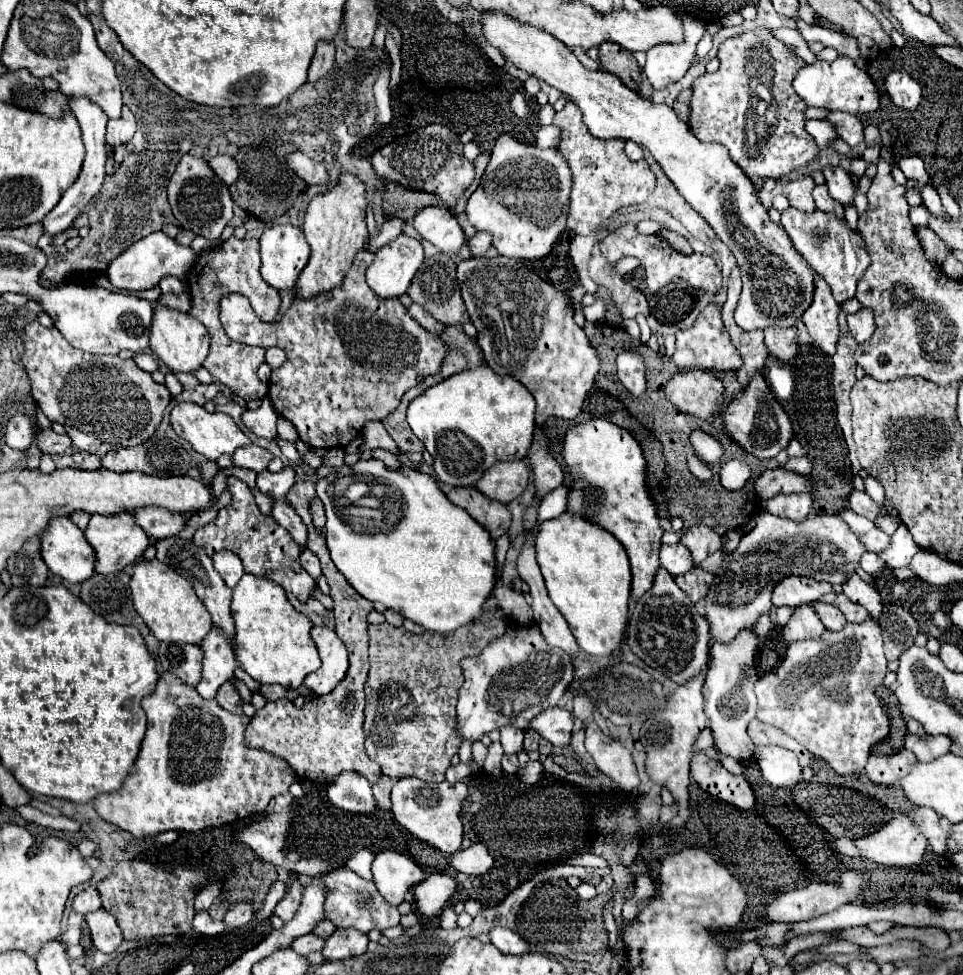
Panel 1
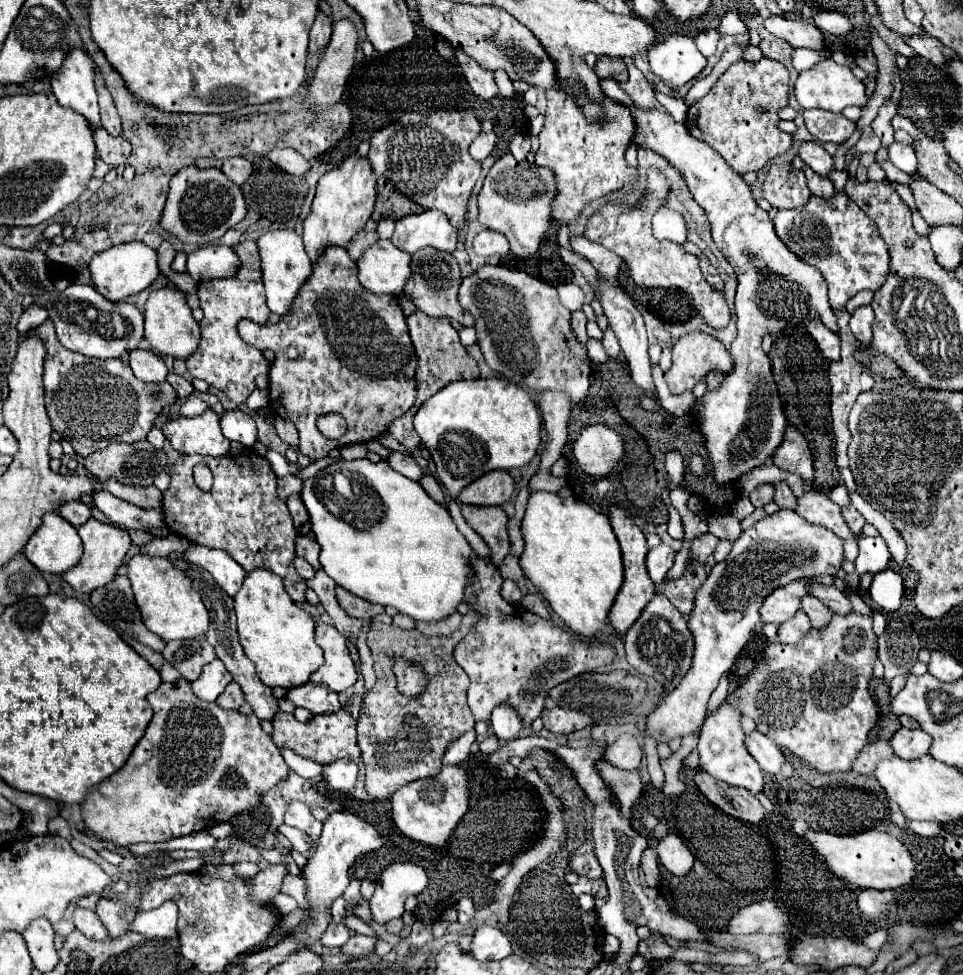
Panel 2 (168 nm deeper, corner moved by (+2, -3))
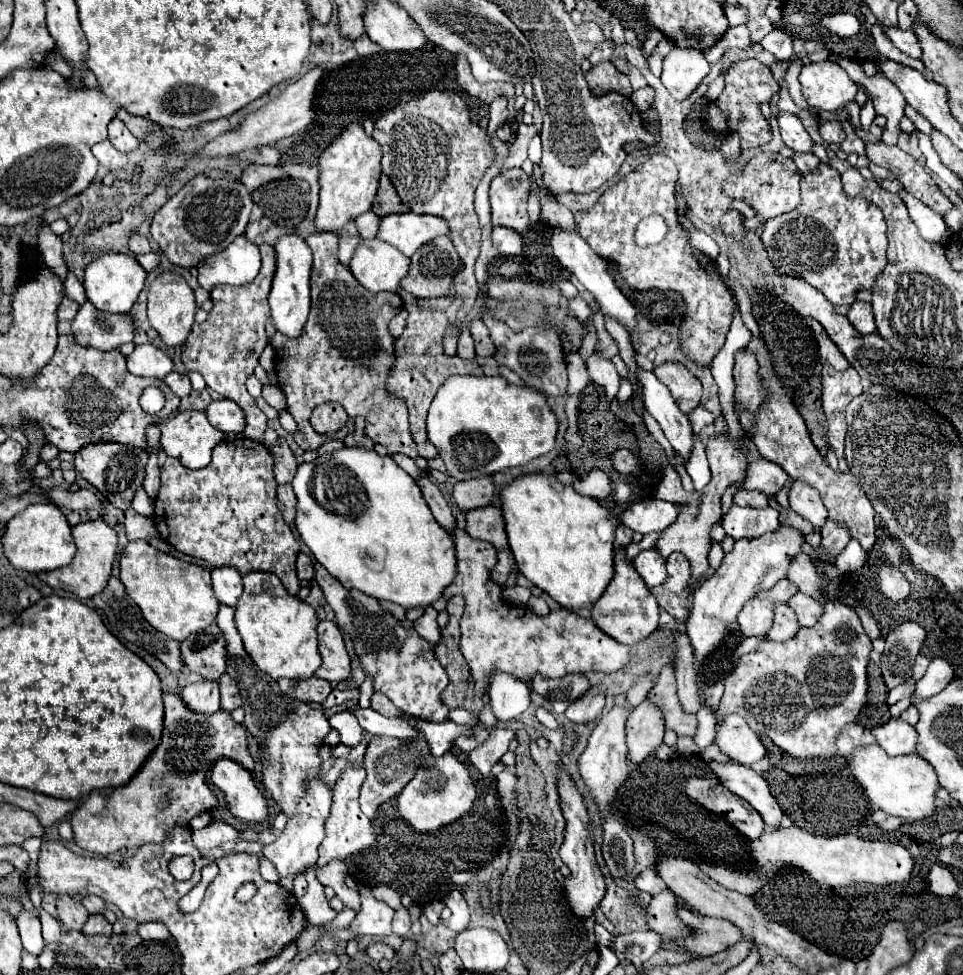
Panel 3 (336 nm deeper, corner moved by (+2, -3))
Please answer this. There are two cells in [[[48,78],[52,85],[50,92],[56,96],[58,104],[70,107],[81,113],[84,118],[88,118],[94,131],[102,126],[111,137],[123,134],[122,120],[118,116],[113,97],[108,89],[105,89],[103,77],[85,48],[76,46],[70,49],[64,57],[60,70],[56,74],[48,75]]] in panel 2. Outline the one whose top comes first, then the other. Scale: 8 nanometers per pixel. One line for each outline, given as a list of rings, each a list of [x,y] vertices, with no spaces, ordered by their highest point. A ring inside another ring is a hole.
[[[76,46],[66,53],[60,70],[48,75],[52,85],[50,92],[56,96],[58,104],[88,118],[94,131],[101,126],[96,72],[96,64],[87,50]]]
[[[99,71],[95,75],[95,87],[97,87],[98,92],[101,126],[109,136],[119,137],[123,134],[122,120],[118,116],[118,110],[116,110],[111,93],[105,89],[105,83]]]

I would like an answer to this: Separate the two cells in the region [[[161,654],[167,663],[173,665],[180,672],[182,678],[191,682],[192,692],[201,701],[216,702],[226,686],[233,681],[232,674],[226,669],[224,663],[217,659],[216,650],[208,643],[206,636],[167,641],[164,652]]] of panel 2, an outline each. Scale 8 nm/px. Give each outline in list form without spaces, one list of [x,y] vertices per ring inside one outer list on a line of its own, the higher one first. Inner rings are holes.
[[[206,636],[167,641],[161,654],[165,661],[173,665],[188,682],[196,680],[202,668],[217,658],[216,650],[208,643]]]
[[[216,658],[208,666],[202,668],[196,680],[191,681],[191,689],[201,701],[216,702],[218,696],[232,681],[232,674],[226,669],[224,663]]]

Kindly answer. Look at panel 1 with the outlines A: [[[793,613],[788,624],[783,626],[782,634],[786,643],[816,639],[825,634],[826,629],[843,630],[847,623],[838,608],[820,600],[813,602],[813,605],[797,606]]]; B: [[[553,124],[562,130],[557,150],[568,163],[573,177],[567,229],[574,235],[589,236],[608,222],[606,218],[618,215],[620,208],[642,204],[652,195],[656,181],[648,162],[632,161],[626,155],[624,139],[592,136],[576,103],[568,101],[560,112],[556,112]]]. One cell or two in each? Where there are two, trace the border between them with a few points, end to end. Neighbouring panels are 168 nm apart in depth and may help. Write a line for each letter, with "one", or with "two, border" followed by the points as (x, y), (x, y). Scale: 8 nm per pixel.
A: two, border (813, 605), (814, 613), (827, 628)
B: one

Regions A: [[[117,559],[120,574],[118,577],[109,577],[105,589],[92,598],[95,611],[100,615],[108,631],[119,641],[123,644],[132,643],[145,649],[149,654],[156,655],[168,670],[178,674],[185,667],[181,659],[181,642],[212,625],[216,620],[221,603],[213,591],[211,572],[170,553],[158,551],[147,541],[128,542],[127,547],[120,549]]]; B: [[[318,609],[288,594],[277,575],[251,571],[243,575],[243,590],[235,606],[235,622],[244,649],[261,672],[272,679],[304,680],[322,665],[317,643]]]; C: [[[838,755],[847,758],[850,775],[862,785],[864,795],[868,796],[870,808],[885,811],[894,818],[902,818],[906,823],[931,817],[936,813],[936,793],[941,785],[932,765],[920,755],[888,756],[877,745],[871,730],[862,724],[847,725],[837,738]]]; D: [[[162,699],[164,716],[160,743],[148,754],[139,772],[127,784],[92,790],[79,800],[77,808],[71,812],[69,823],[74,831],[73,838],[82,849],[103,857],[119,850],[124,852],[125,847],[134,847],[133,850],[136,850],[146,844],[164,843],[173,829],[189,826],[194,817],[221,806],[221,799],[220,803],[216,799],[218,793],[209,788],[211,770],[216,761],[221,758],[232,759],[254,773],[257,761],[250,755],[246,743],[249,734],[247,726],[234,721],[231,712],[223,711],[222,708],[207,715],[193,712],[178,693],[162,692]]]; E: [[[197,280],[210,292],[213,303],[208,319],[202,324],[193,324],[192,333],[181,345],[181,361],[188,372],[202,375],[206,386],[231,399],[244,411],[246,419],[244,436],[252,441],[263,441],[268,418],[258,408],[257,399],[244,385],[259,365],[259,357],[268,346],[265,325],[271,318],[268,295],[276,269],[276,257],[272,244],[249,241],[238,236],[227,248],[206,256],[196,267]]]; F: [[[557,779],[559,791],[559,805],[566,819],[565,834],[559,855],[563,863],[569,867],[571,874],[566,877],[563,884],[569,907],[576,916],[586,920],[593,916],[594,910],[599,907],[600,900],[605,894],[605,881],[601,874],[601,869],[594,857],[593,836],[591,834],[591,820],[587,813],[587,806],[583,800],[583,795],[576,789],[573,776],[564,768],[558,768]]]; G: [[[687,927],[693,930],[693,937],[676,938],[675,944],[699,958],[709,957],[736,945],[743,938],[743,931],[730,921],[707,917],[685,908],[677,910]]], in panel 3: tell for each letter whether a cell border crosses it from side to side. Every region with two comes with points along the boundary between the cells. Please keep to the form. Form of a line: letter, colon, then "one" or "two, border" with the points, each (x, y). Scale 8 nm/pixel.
A: two, border (119, 576), (118, 578), (128, 596), (139, 608), (141, 614), (159, 632), (180, 642)
B: one
C: two, border (876, 744), (856, 748), (848, 758)
D: one
E: two, border (257, 243), (260, 266), (255, 277), (246, 284), (216, 284), (210, 292)
F: one
G: one

